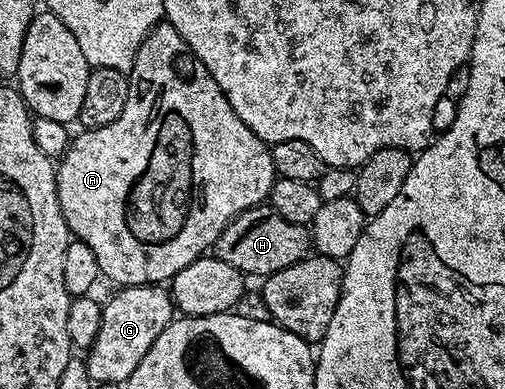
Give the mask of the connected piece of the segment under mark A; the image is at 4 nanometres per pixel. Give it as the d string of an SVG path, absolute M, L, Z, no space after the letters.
M167 22L155 24L146 34L146 38L138 46L138 54L132 63L131 72L127 73L130 94L126 98L126 110L114 122L110 122L101 128L80 130L71 137L67 150L59 157L56 170L56 189L58 190L58 202L62 214L66 218L66 226L69 233L75 239L86 242L90 250L94 250L94 258L98 258L98 266L103 279L116 286L131 286L133 284L163 285L171 281L178 274L178 270L186 270L190 262L199 260L215 245L216 239L222 234L222 230L236 215L251 208L263 205L272 195L272 185L278 177L272 161L272 149L264 141L260 140L234 114L230 102L222 94L218 82L202 66L202 62L192 53L192 47L174 30L174 26Z

